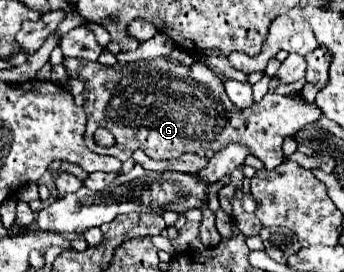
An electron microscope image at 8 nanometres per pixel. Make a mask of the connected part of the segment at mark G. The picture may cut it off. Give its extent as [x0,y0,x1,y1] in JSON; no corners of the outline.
[63,58,323,170]

